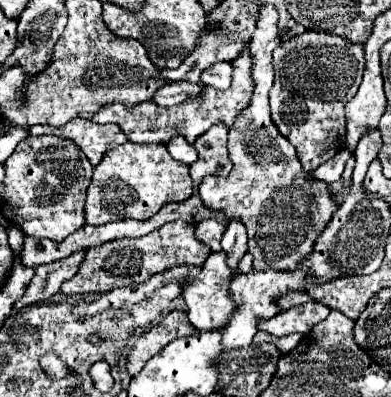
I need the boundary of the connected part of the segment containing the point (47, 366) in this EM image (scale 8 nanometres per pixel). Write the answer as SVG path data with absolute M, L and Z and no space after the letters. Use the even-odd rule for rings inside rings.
M44 355L40 365L50 377L62 377L62 361L58 355Z

